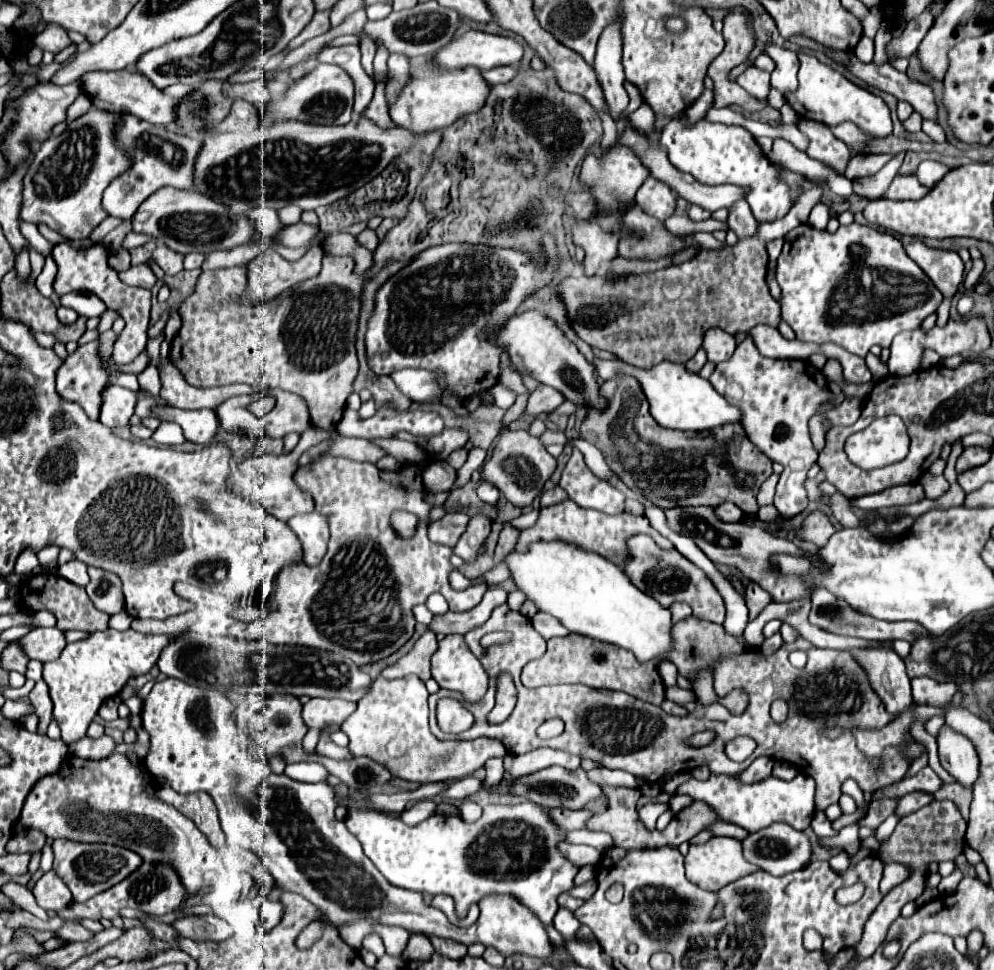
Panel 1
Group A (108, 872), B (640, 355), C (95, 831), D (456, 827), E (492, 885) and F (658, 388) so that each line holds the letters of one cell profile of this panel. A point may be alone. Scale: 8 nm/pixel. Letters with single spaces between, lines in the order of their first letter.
A
B
C
D E
F

